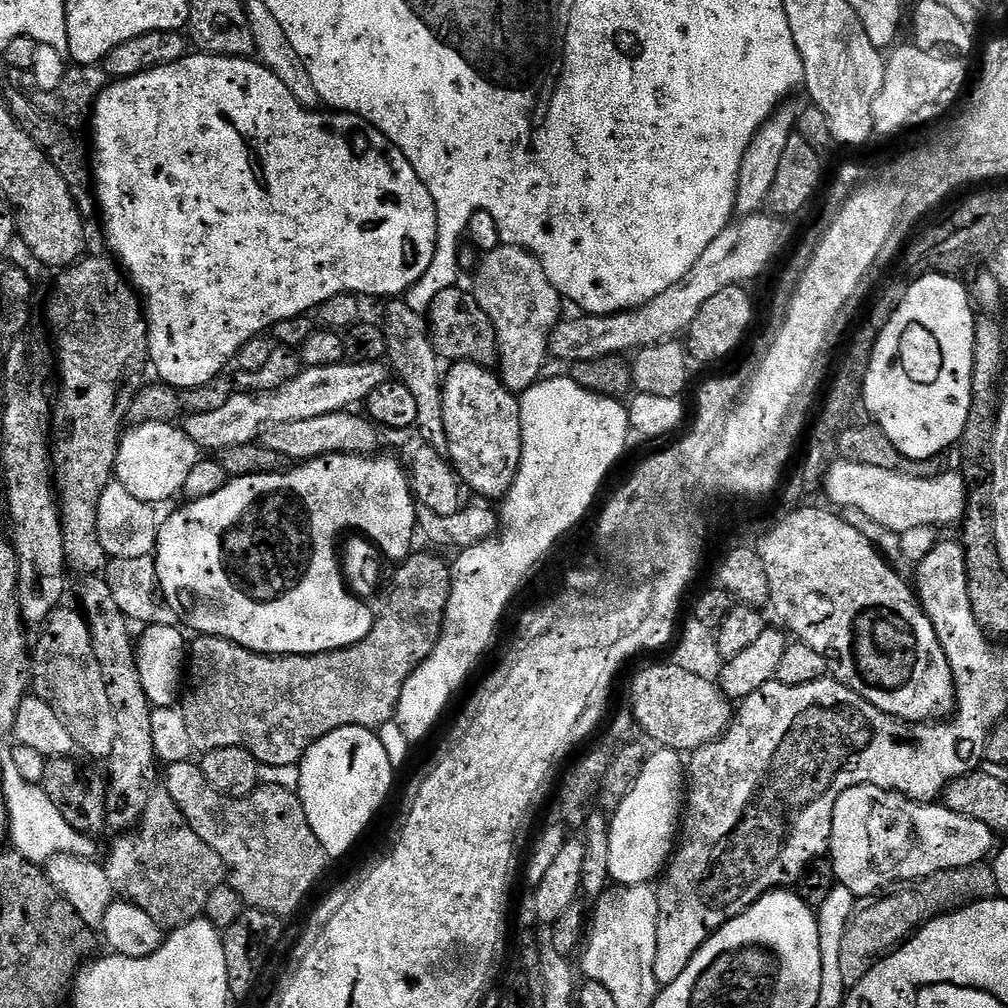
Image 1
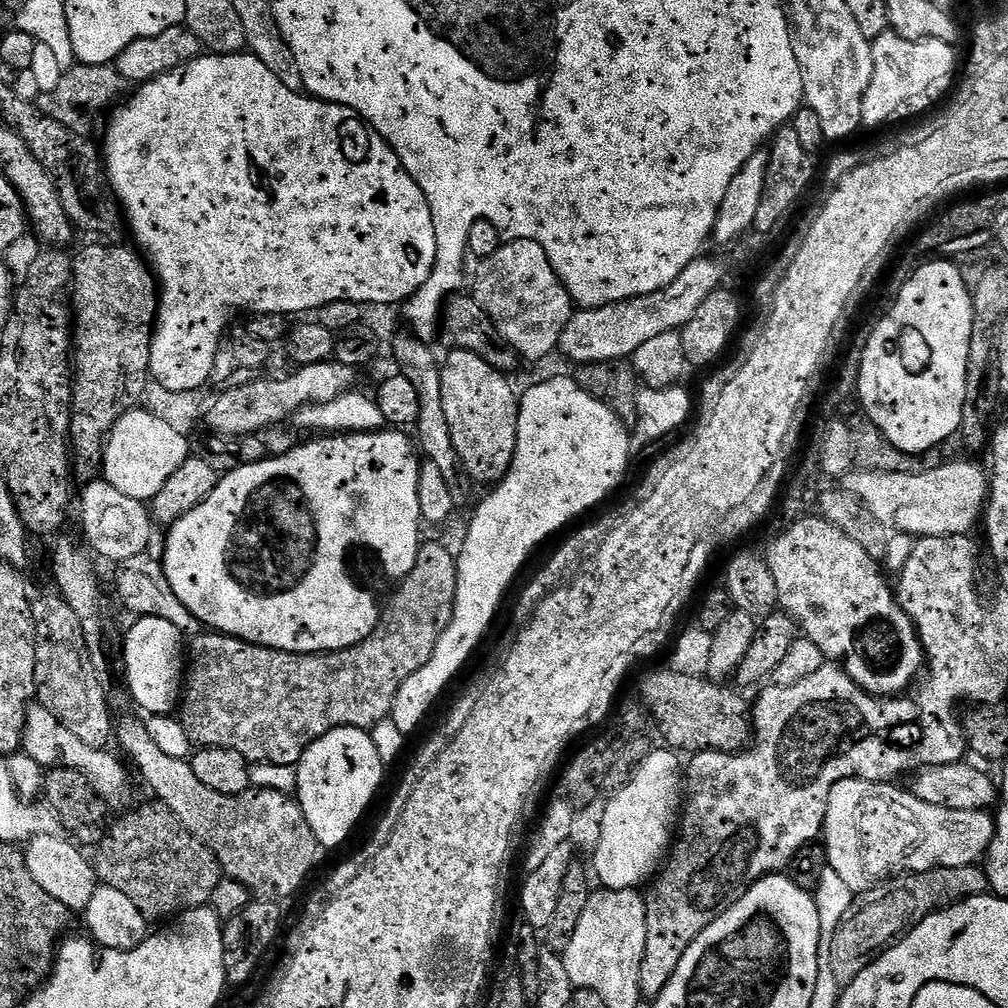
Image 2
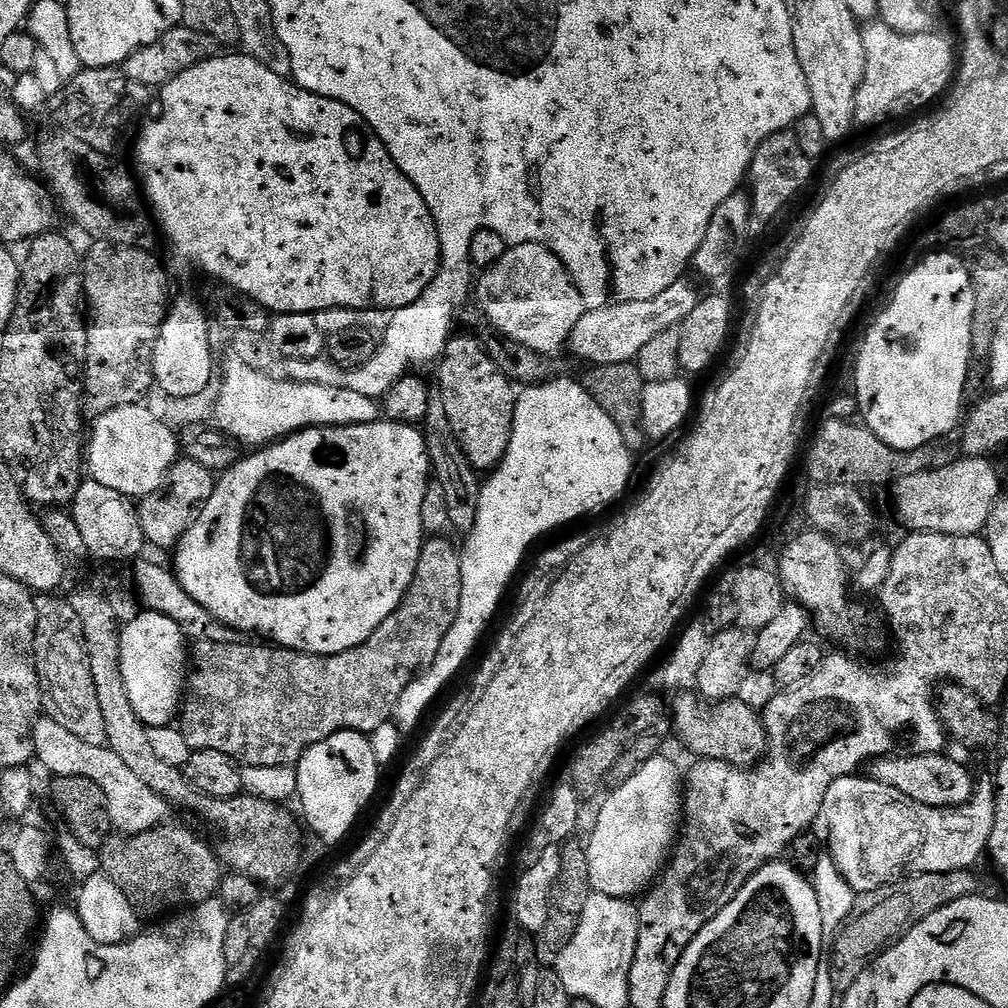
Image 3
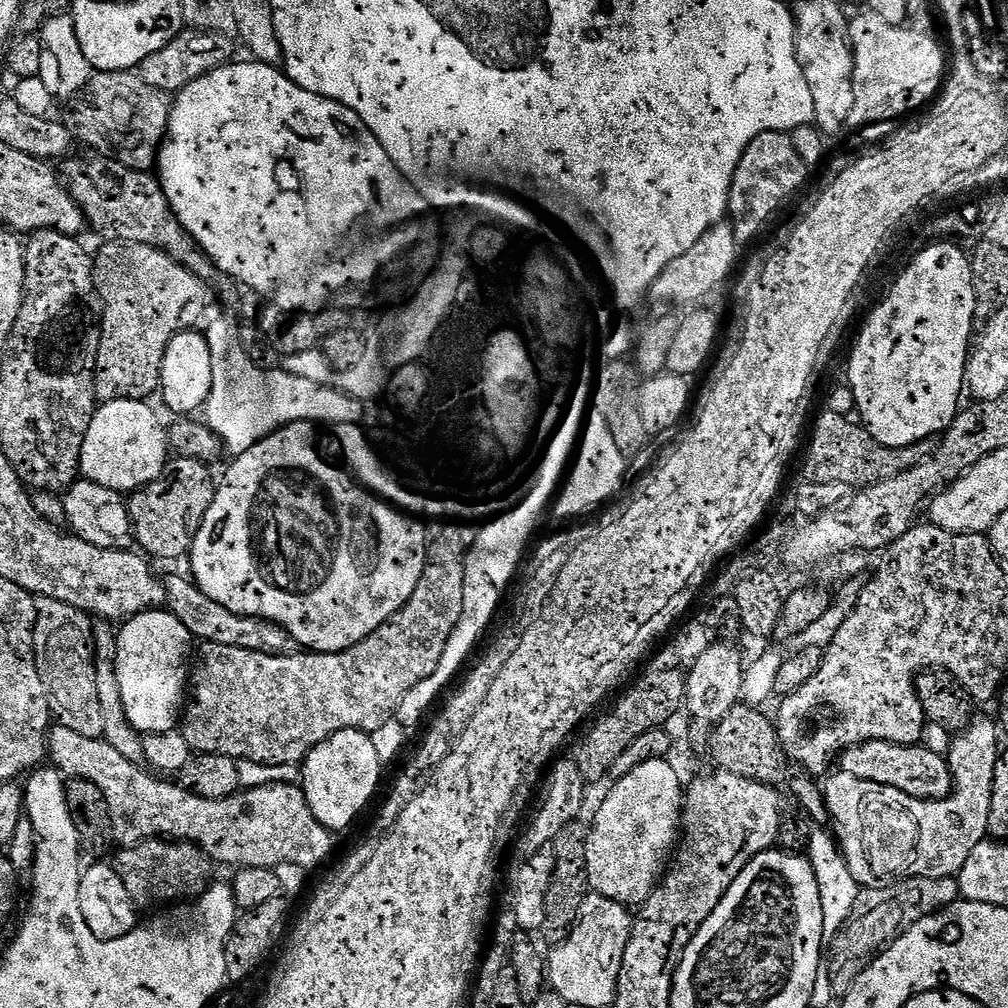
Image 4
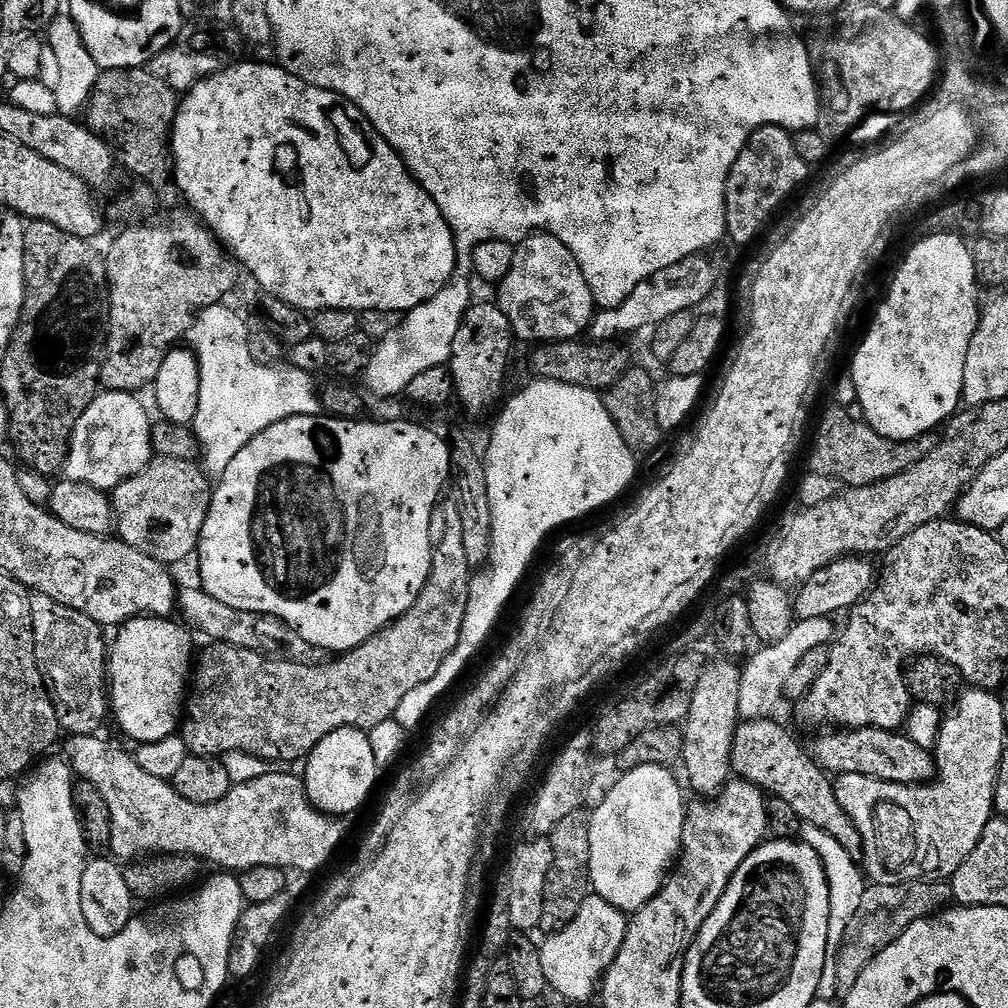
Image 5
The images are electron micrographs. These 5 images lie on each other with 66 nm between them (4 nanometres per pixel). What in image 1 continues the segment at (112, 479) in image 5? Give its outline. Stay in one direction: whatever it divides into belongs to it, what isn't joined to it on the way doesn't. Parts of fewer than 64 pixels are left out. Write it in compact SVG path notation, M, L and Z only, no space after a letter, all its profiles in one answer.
M163 420L149 424L137 424L129 427L120 438L116 455L115 483L126 486L126 490L130 490L130 494L134 494L134 498L153 506L160 506L163 500L168 500L176 494L178 496L183 491L190 470L194 470L194 466L202 458L202 449L193 442L191 435L185 429L183 432L174 425L175 423Z

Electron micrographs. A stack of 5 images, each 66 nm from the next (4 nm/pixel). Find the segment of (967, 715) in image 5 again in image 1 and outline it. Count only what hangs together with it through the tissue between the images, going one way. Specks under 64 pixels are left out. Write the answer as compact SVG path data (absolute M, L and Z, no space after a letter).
M863 784L862 786L854 786L850 790L846 790L838 798L838 802L834 806L834 818L832 819L832 838L830 841L830 863L837 881L842 886L846 886L846 890L850 890L857 898L872 898L881 890L887 889L889 886L895 886L901 882L910 880L921 880L935 872L942 870L950 870L951 868L961 868L962 866L970 866L971 864L979 864L989 859L990 853L993 851L992 840L994 834L982 822L978 822L974 818L966 818L962 814L958 814L954 810L945 808L940 802L917 802L908 799L907 796L891 792L890 790L882 790L873 784Z

